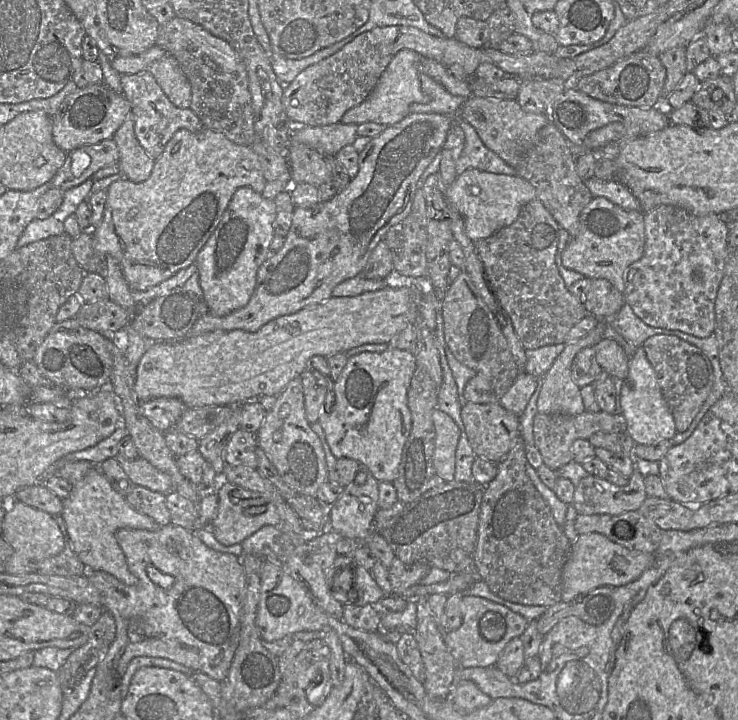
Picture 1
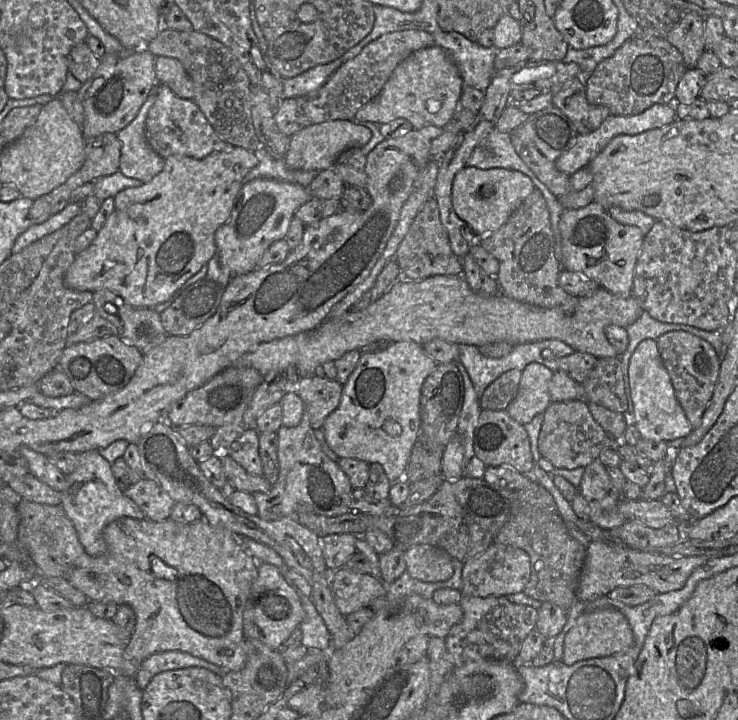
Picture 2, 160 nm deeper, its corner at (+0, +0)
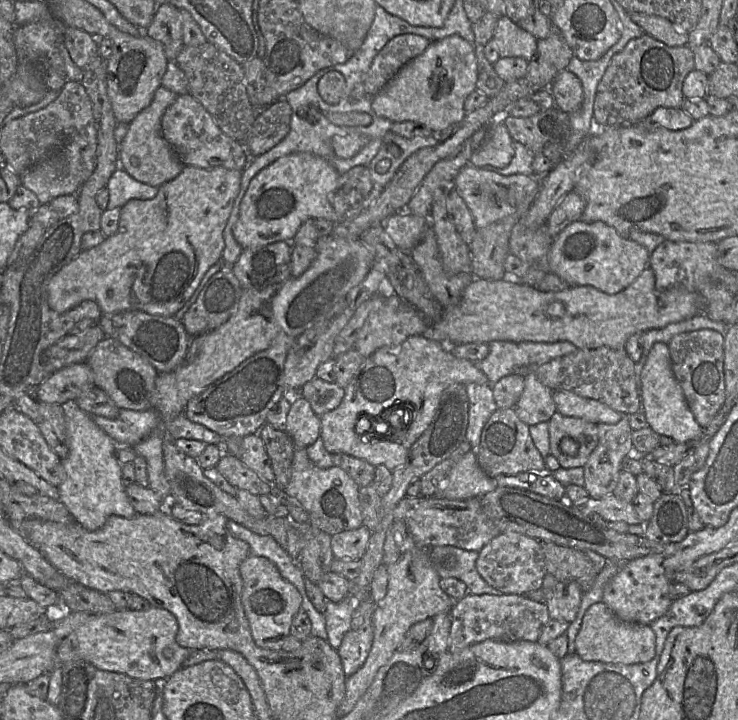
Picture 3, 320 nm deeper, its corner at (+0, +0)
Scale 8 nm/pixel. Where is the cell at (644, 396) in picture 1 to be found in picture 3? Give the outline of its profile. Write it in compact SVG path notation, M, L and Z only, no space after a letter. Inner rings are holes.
M655 343L649 352L641 374L641 400L648 426L659 435L668 436L675 443L702 437L703 428L695 420L682 388L672 372L668 345L665 343Z

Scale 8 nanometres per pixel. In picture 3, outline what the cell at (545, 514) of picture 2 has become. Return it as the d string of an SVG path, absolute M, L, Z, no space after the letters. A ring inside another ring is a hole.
M539 542L545 557L546 574L553 576L559 583L576 581L583 593L588 592L593 587L599 571L583 551L559 546L551 542Z

